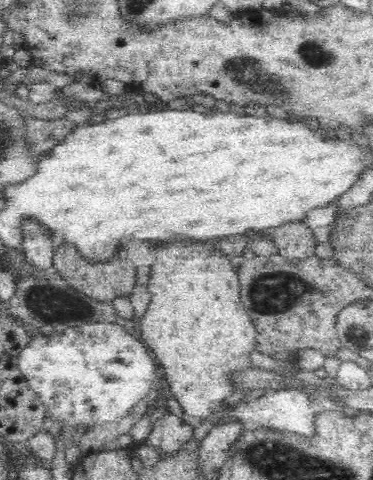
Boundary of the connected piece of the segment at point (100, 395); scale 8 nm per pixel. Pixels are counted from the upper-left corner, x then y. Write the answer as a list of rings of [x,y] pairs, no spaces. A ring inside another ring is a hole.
[[[94,322],[65,328],[64,331],[58,332],[58,334],[50,334],[48,336],[40,336],[40,334],[34,333],[30,344],[20,351],[18,366],[20,372],[25,376],[27,383],[30,385],[30,388],[33,388],[33,391],[37,392],[40,395],[40,398],[42,398],[45,402],[45,405],[47,406],[47,414],[49,414],[49,416],[51,416],[51,418],[53,418],[56,422],[63,422],[61,424],[62,428],[76,429],[78,426],[88,428],[94,420],[106,422],[106,420],[120,420],[122,416],[126,416],[126,414],[130,412],[130,408],[134,408],[134,404],[142,400],[142,398],[150,392],[150,384],[153,384],[154,382],[154,374],[156,372],[157,363],[154,355],[145,346],[145,344],[140,342],[140,340],[137,340],[136,337],[130,334],[130,332],[126,332],[120,324]]]

